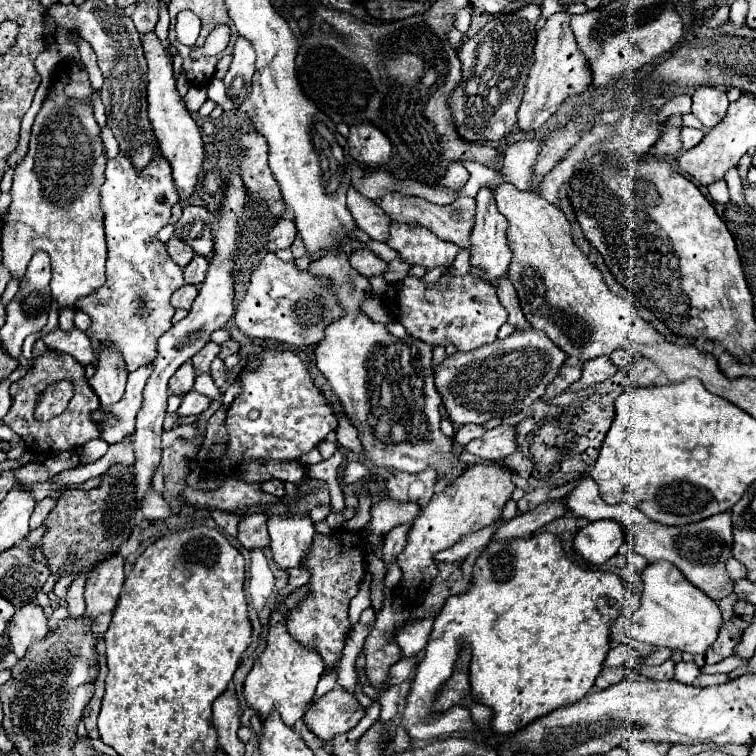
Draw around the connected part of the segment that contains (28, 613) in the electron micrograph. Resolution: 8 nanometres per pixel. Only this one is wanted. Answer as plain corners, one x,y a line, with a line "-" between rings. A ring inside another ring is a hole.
29,602
21,606
13,614
11,626
9,626
9,642
11,642
13,654
17,658
23,658
27,646
37,638
47,636
47,632
49,632
49,626
47,626
47,616
43,608
37,602

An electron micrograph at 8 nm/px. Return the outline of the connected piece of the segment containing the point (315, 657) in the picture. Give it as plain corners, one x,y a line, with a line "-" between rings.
301,586
297,588
281,606
279,606
279,614
273,614
269,620
269,636
267,636
267,646
265,650
259,654
259,658
255,660
251,672
245,678
245,690
243,696
247,700
247,704
261,714
261,718
267,718
271,714
271,710
279,710
283,722
287,726
293,726
297,720
301,720
307,704
313,700
315,696
315,688
317,682
321,680
323,672
325,672
325,664
323,658
317,650
303,646
301,642
297,642
295,638
289,636
287,626
285,626
285,618
283,612
287,608
287,604
297,604
299,600
303,600
307,594
307,588

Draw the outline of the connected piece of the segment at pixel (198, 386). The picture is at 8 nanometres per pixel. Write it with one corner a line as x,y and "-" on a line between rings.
203,372
203,374
199,374
195,378
195,390
201,392
201,394
205,394
205,396
209,396
211,400
217,400
221,396
221,392
215,386
215,382
213,382
213,378
211,378
209,372

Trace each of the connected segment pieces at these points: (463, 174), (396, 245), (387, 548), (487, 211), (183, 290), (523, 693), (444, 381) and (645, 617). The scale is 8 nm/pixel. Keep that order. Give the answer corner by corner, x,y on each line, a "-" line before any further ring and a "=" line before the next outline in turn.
451,162
451,166
447,166
447,172
439,180
439,184
435,184
435,186
459,192
467,184
467,180
469,180
469,172
465,170
465,166
461,162
=
391,222
389,238
385,240
403,260
409,264
421,264
425,268
435,268
441,264
453,264
459,248
453,242
441,240
431,234
429,228
417,224
399,224
=
401,524
397,528
393,528
385,540
383,540
383,562
389,564
393,560
397,560
397,556
403,552
405,544
407,544
407,532
409,532
411,524
=
483,186
479,194
475,196
477,200
477,216
475,216
475,228
471,232
471,266
483,268
487,272
487,282
495,284
499,276
503,276
509,268
511,262
511,248
507,244
507,220
499,214
495,206
495,198
491,194
491,186
=
185,284
185,286
181,286
179,290
173,292
173,296
171,296
171,304
173,304
173,308
185,308
185,310
189,310
197,294
199,294
197,286
=
551,532
489,542
473,566
471,588
465,594
451,596
443,606
443,612
435,618
425,658
417,666
405,710
401,712
401,726
409,732
413,742
423,742
451,732
473,732
473,722
461,706
449,708
441,714
431,714
433,698
439,686
451,678
463,642
473,648
469,664
471,694
475,702
493,710
493,732
515,734
539,716
547,716
561,706
575,704
593,688
601,672
603,660
609,652
611,626
625,608
625,592
627,590
617,574
599,568
583,568
565,554
561,540
=
515,330
505,340
447,356
443,364
435,366
435,386
455,424
481,424
491,418
529,412
531,404
543,398
545,388
557,376
565,360
567,354
541,330
=
653,562
641,572
643,594
639,610
627,620
627,632
655,648
671,648
695,654
703,654
719,634
723,624
717,602
711,600
703,590
693,586
679,568
669,562

